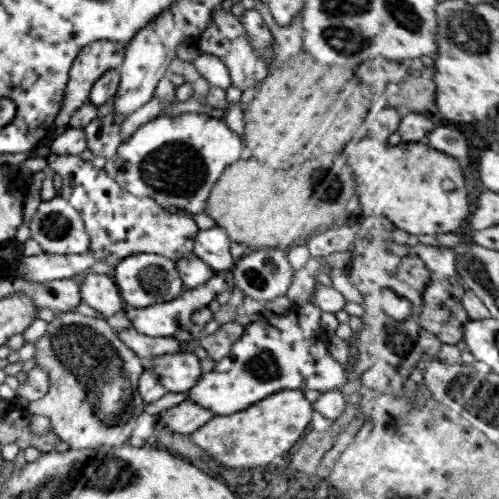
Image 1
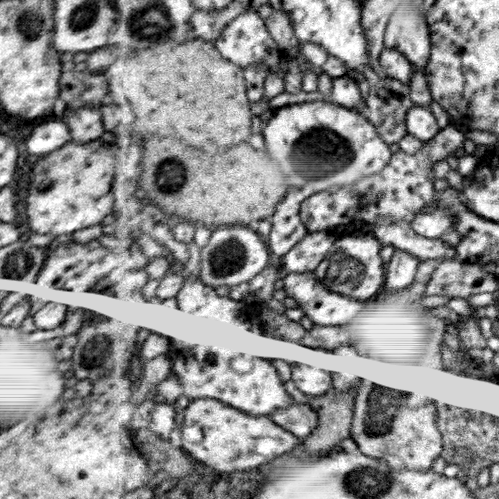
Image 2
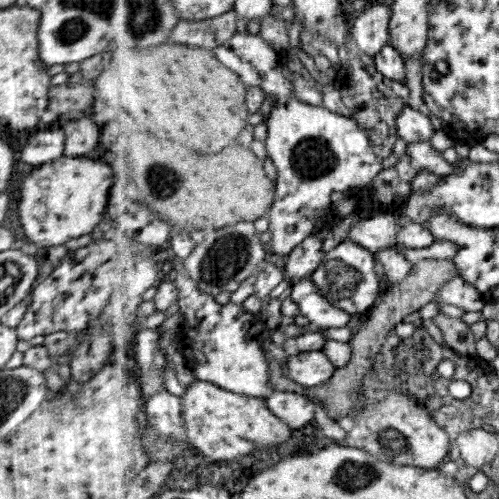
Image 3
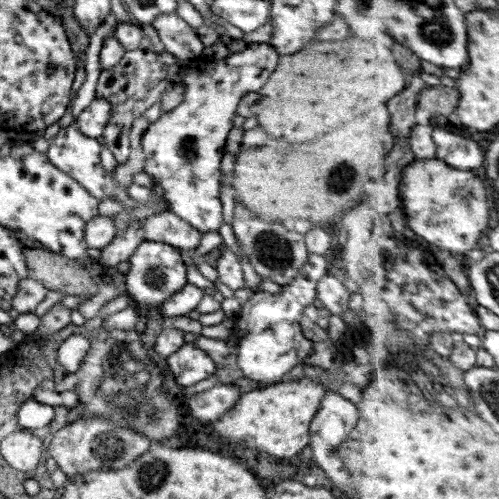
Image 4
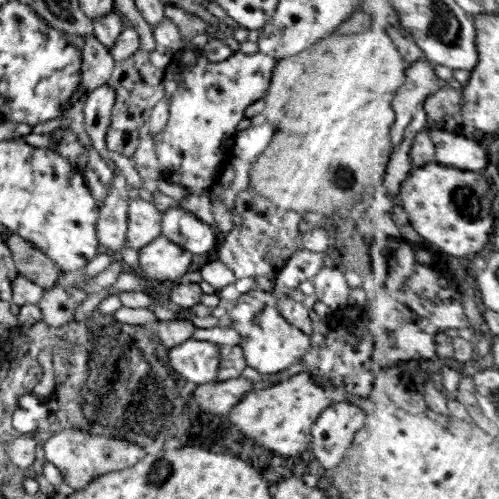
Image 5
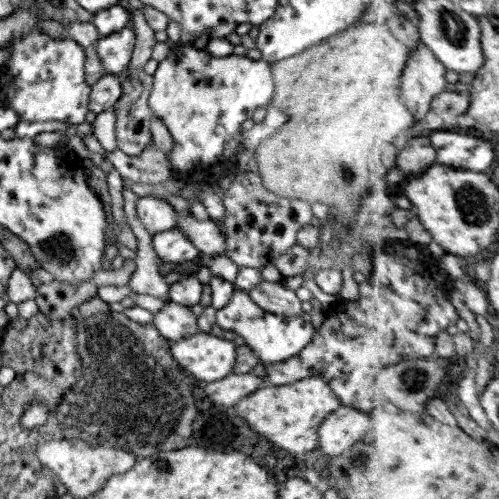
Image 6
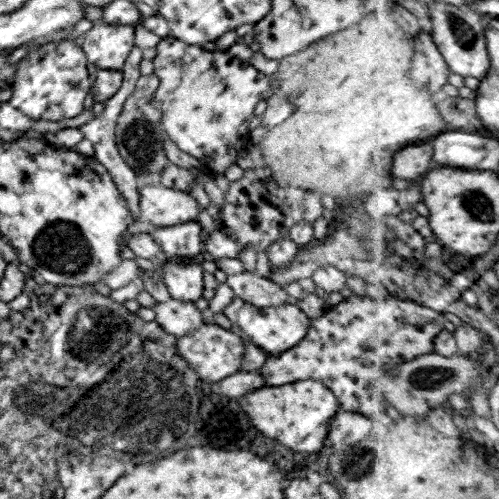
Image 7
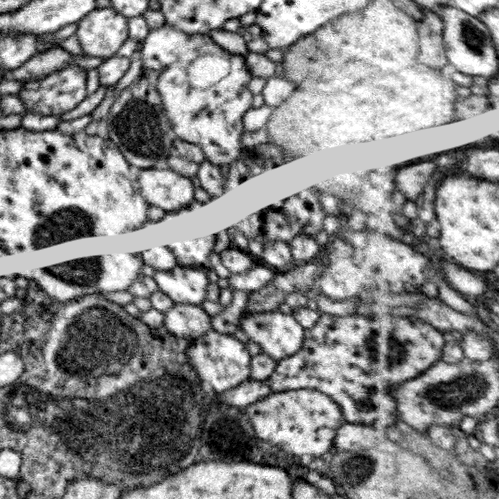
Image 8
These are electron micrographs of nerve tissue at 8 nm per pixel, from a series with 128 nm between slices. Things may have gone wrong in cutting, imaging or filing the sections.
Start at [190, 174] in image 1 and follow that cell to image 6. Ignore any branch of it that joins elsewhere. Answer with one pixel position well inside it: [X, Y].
[203, 101]

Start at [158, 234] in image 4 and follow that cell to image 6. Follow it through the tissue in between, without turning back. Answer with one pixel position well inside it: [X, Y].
[205, 235]

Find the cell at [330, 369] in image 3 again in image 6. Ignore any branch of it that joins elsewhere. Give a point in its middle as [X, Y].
[209, 357]

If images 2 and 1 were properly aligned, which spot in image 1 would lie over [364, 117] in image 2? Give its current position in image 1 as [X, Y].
[136, 126]

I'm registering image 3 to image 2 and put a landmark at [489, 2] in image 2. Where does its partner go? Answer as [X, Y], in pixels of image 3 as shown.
[485, 19]

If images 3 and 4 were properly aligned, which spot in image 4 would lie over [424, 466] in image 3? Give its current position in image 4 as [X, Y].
[74, 466]

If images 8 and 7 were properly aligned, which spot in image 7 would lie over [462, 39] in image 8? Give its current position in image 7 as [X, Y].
[463, 44]

